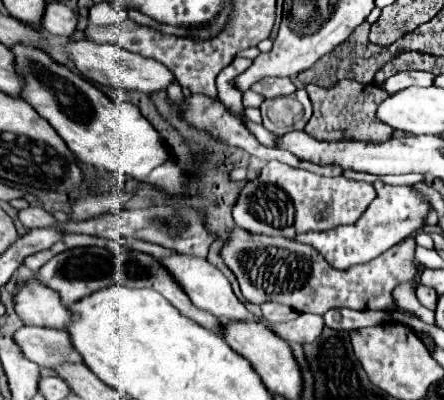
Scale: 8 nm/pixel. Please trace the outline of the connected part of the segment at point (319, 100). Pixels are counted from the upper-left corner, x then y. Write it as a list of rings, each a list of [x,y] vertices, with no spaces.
[[[339,80],[331,88],[307,84],[305,90],[313,102],[313,116],[307,122],[305,130],[317,140],[337,140],[337,138],[387,140],[391,138],[393,128],[387,128],[387,124],[381,124],[379,120],[375,120],[375,108],[379,100],[387,98],[387,92],[379,92],[379,88],[375,88],[373,84],[363,86],[357,80]]]

